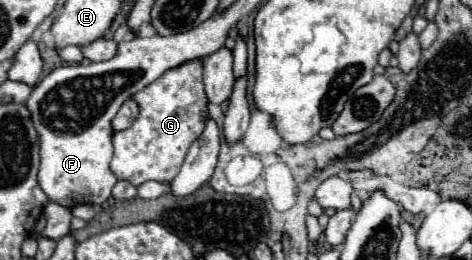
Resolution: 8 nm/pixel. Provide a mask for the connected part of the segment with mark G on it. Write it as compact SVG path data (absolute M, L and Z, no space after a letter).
M188 61L176 69L166 71L160 79L144 87L134 95L136 103L140 105L140 115L134 121L132 127L126 131L114 133L114 157L110 163L110 169L118 179L130 181L134 187L142 185L144 181L172 181L184 161L184 155L194 139L200 137L204 129L204 121L208 115L208 99L204 93L204 83L202 83L202 61Z

